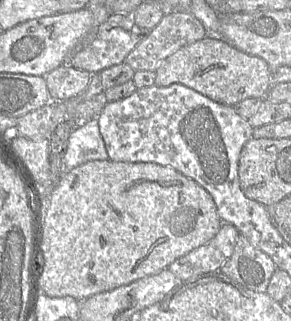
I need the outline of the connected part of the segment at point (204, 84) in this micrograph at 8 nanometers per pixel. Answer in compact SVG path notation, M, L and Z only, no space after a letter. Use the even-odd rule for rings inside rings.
M206 35L185 45L161 62L156 70L155 85L183 84L224 105L235 106L247 99L263 99L272 86L268 63L255 55L243 52L221 35Z

